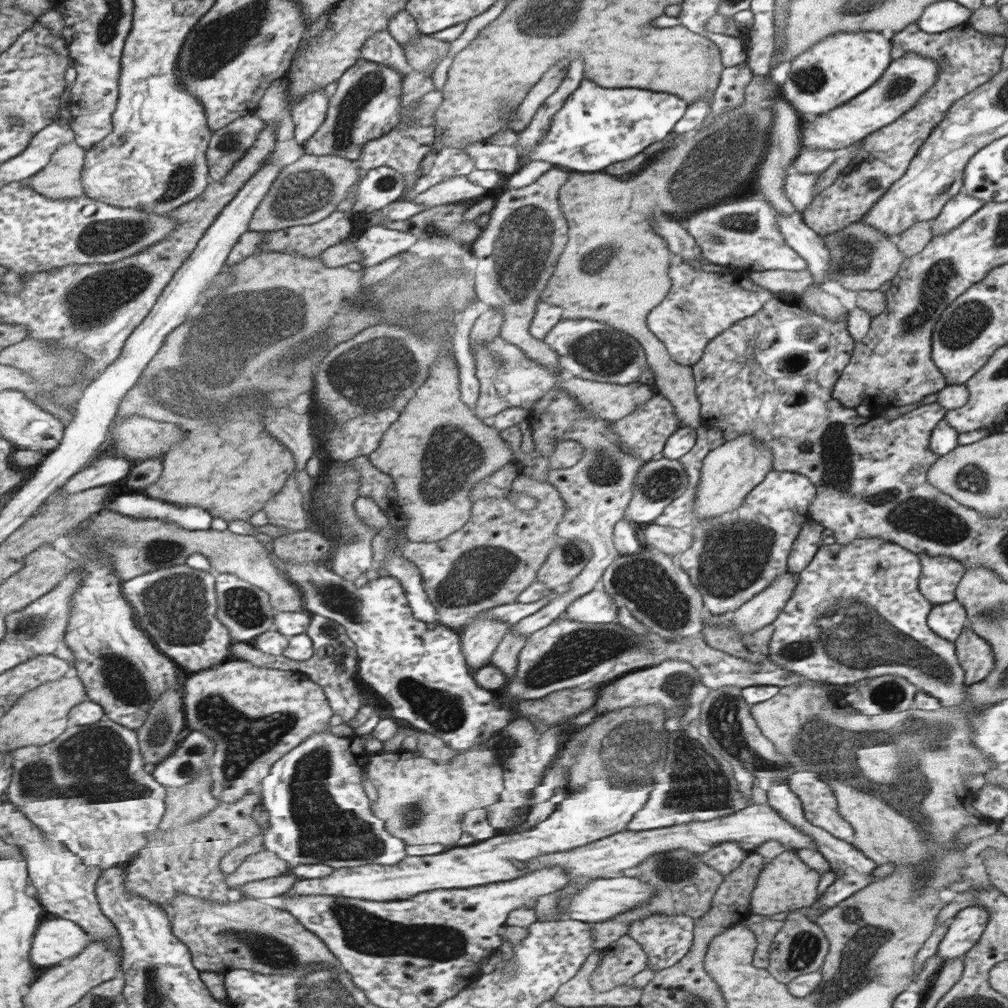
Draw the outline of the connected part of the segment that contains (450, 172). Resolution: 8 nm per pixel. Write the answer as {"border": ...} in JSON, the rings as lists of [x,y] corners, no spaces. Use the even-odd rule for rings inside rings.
{"border":[[[443,146],[441,150],[435,150],[435,164],[431,172],[425,178],[419,178],[417,188],[409,194],[409,198],[399,198],[399,200],[413,200],[421,192],[425,192],[429,186],[435,186],[439,180],[447,176],[469,176],[473,172],[473,160],[467,158],[467,154],[459,148]]]}

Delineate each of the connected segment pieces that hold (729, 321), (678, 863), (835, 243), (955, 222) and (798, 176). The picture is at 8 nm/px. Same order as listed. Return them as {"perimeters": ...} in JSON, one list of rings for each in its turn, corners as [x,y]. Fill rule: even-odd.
{"perimeters":[[[[677,262],[669,272],[671,290],[665,300],[653,308],[647,316],[647,328],[661,340],[669,358],[681,366],[691,368],[701,360],[705,346],[717,338],[723,330],[733,326],[739,320],[755,316],[767,300],[771,300],[771,292],[757,286],[751,280],[729,274],[707,274],[697,272],[689,264]]],[[[677,850],[671,854],[661,854],[661,856],[653,856],[649,860],[645,860],[643,864],[637,866],[639,876],[635,876],[635,880],[639,882],[651,882],[651,886],[655,884],[655,888],[663,890],[663,894],[659,894],[659,902],[663,902],[663,906],[643,906],[637,908],[635,912],[627,912],[627,916],[619,916],[619,920],[611,920],[611,924],[599,924],[599,940],[595,944],[595,950],[607,950],[611,944],[617,944],[619,940],[623,940],[623,936],[629,934],[629,928],[633,922],[637,920],[647,920],[653,916],[689,916],[693,918],[693,922],[701,920],[703,916],[711,914],[711,904],[715,898],[715,892],[719,892],[719,888],[723,886],[723,876],[719,876],[715,870],[707,868],[703,864],[703,860],[699,860],[697,854],[693,852],[685,852],[685,850]]],[[[855,222],[843,228],[841,232],[825,236],[825,246],[829,248],[831,254],[829,276],[841,282],[847,290],[859,292],[855,300],[857,310],[865,310],[871,318],[881,314],[885,310],[885,294],[879,292],[879,286],[893,280],[895,274],[899,272],[899,266],[905,262],[905,256],[899,252],[895,240],[889,240],[871,226]]],[[[959,192],[959,196],[955,196],[955,200],[951,200],[947,208],[943,208],[943,216],[939,216],[939,220],[931,220],[933,234],[943,234],[957,228],[959,224],[963,224],[963,220],[973,216],[985,204],[987,200],[983,198],[975,198],[967,192]]],[[[789,172],[785,176],[785,184],[783,184],[783,194],[793,202],[795,212],[805,212],[807,206],[813,204],[813,200],[817,198],[817,180],[823,172],[819,174],[801,174],[801,172]]]]}

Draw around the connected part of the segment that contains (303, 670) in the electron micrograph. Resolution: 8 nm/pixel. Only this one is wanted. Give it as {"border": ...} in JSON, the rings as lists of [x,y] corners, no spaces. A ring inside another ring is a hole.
{"border":[[[313,616],[311,628],[307,630],[311,640],[315,642],[315,656],[303,662],[289,660],[285,656],[269,656],[263,654],[259,648],[251,648],[253,644],[245,642],[233,642],[231,644],[231,654],[235,654],[243,662],[251,662],[255,668],[273,668],[273,670],[283,670],[283,672],[299,672],[305,678],[309,678],[315,684],[321,684],[331,700],[331,708],[335,710],[335,716],[343,720],[343,724],[349,724],[357,714],[359,708],[365,704],[363,696],[359,694],[359,686],[355,682],[355,674],[359,668],[359,646],[349,638],[347,628],[327,616]]]}

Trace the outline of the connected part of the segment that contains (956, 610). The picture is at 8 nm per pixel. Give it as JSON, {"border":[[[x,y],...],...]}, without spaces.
{"border":[[[953,600],[951,604],[935,606],[933,612],[927,616],[927,624],[937,636],[953,644],[967,628],[967,612],[957,600]]]}

